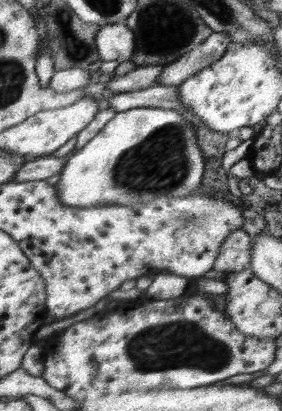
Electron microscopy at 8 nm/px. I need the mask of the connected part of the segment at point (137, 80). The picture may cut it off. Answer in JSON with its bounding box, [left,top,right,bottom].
[105,65,164,93]

